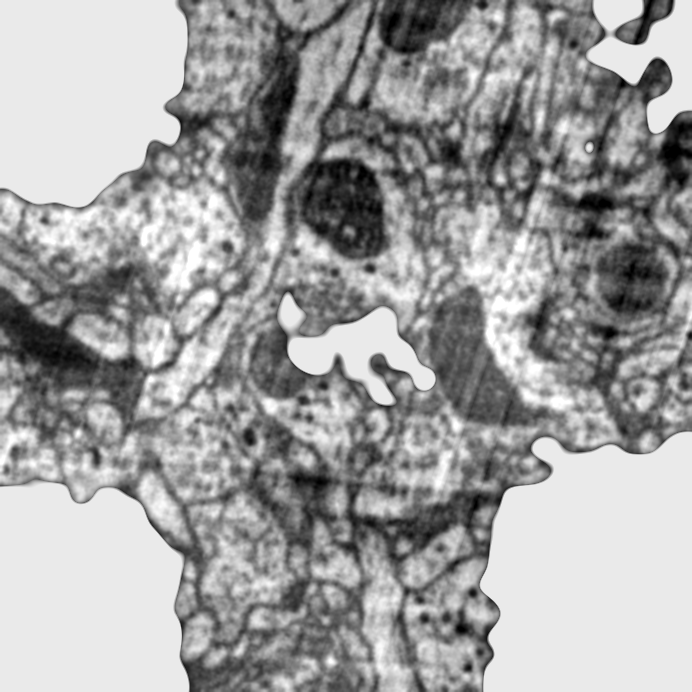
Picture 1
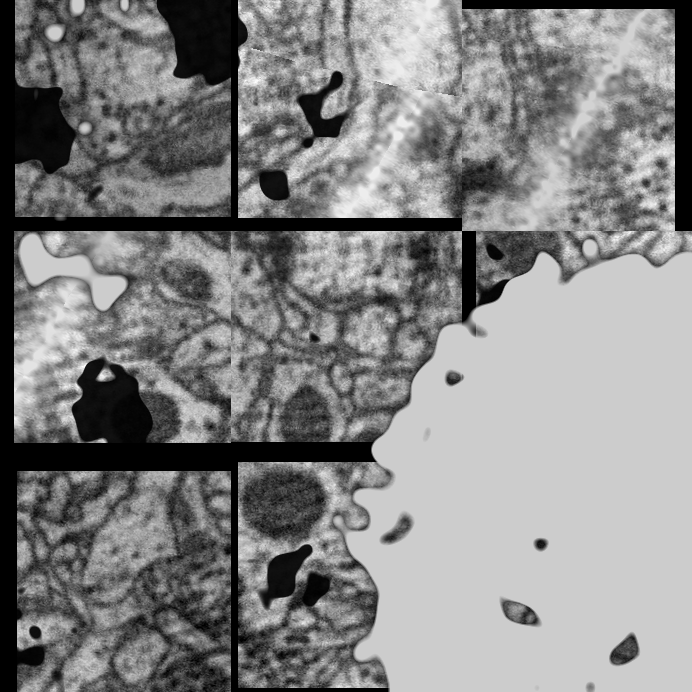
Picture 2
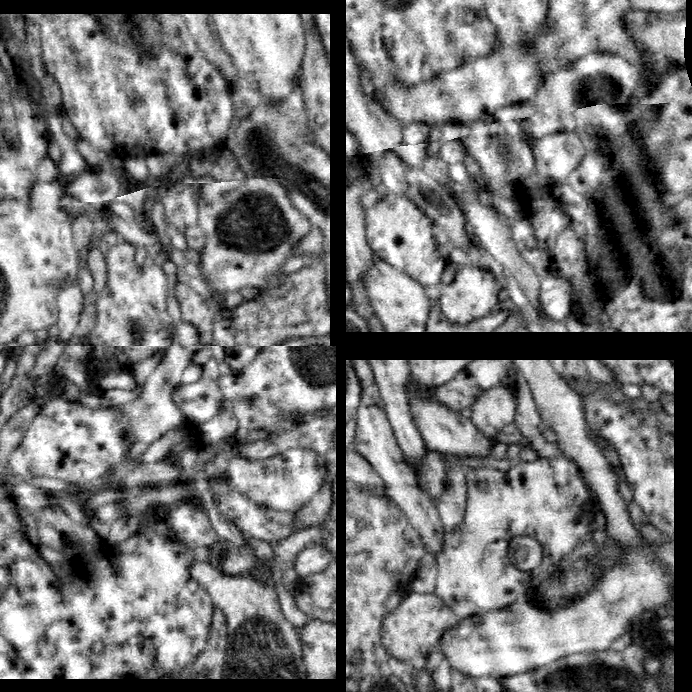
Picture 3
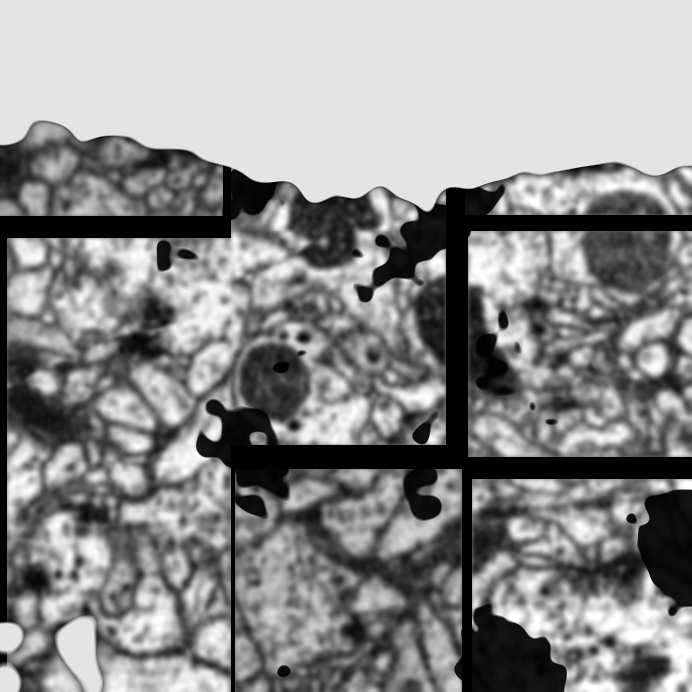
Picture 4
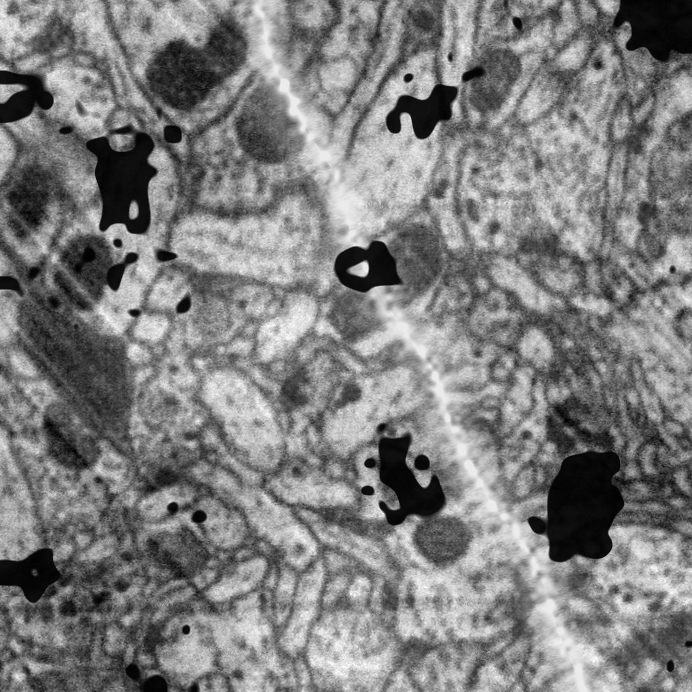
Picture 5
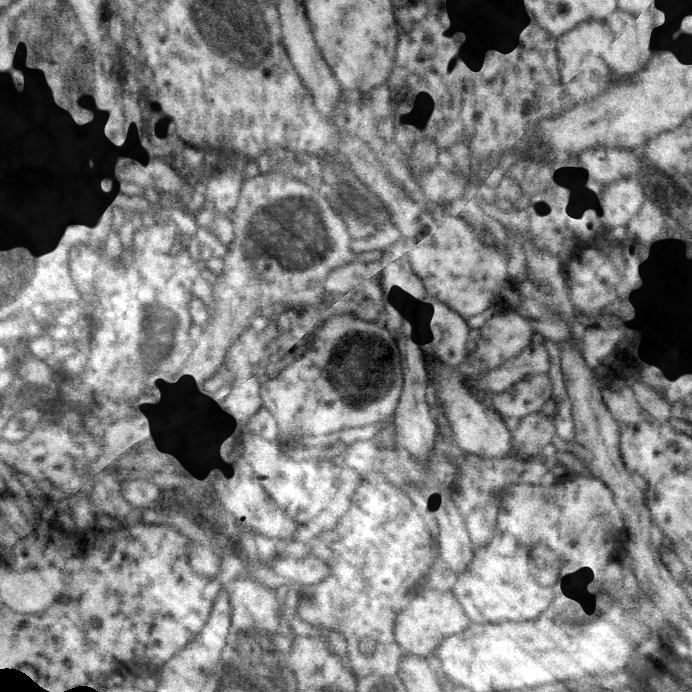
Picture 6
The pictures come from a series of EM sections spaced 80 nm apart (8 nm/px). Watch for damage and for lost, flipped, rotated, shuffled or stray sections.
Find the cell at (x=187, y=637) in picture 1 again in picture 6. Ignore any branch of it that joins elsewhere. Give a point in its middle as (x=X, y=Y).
(x=423, y=684)

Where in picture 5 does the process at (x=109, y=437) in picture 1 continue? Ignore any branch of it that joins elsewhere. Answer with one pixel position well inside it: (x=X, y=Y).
(x=225, y=529)

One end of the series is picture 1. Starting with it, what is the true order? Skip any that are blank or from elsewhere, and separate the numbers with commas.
1, 4, 6, 3, 5, 2

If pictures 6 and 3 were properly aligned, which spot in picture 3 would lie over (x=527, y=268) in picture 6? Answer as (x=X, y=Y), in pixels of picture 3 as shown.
(x=478, y=226)

